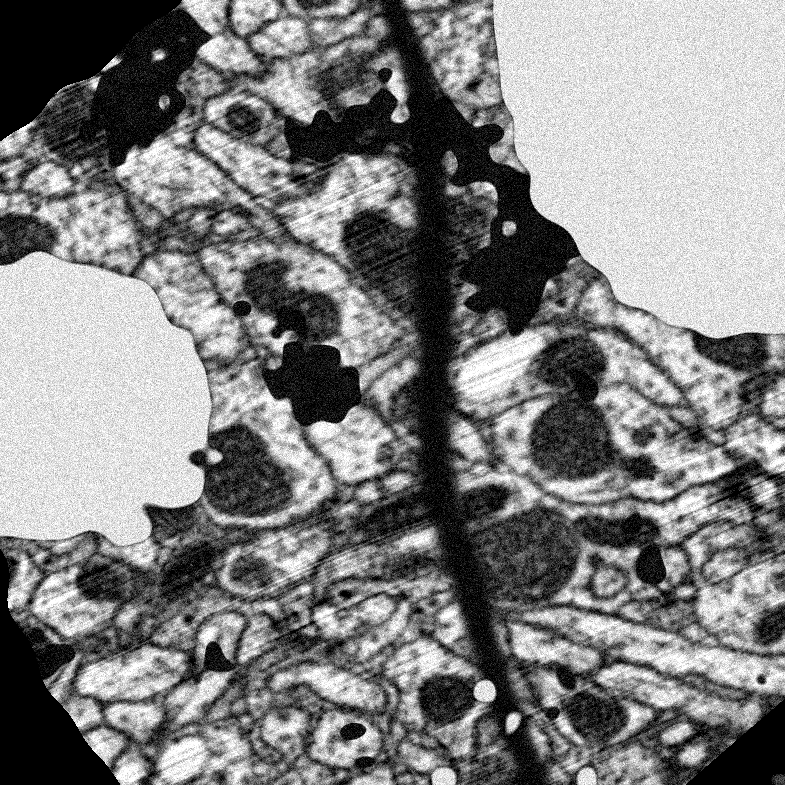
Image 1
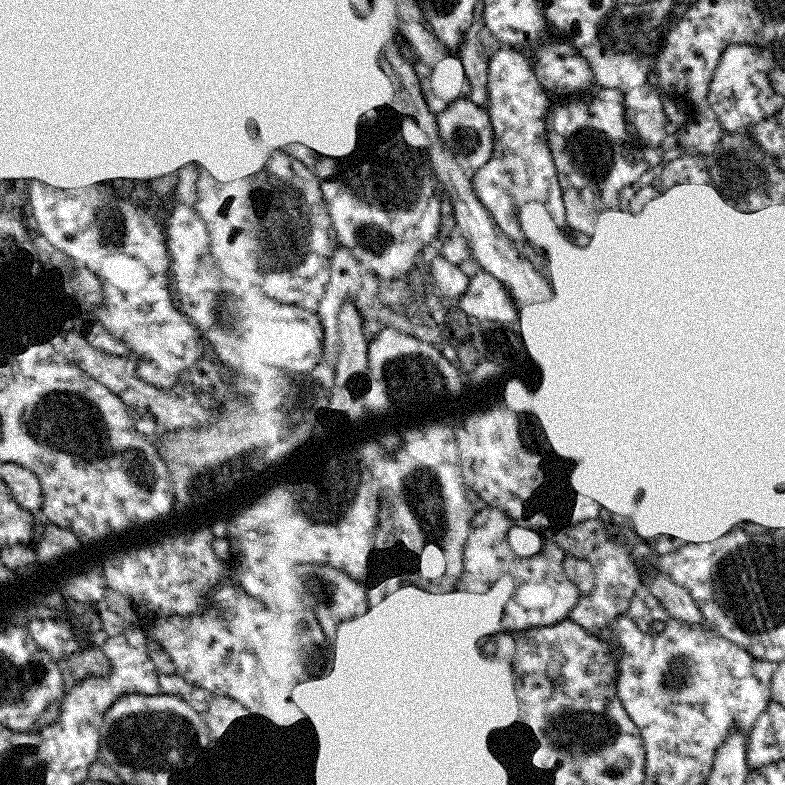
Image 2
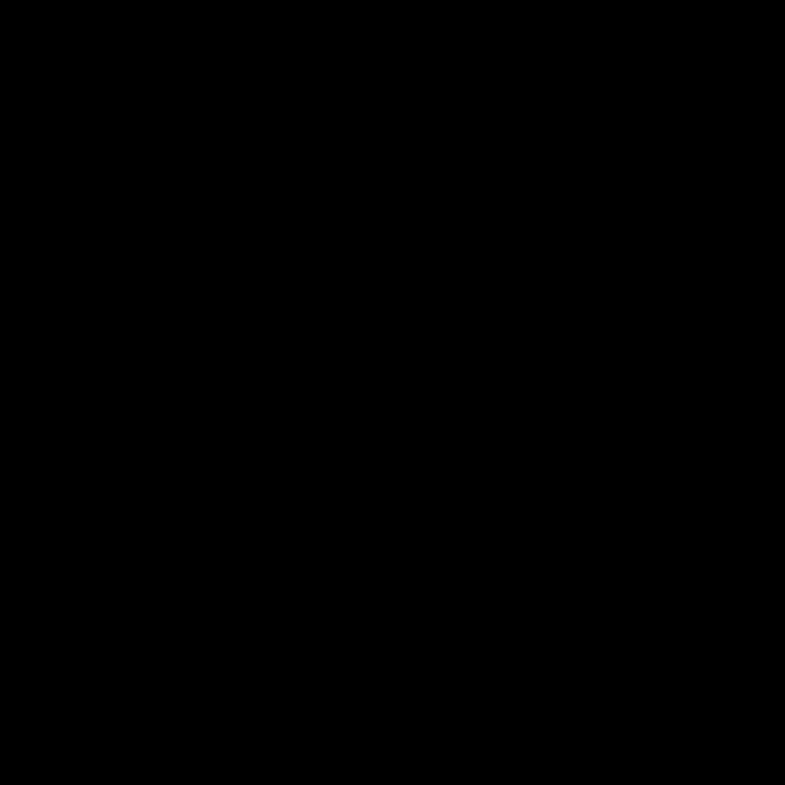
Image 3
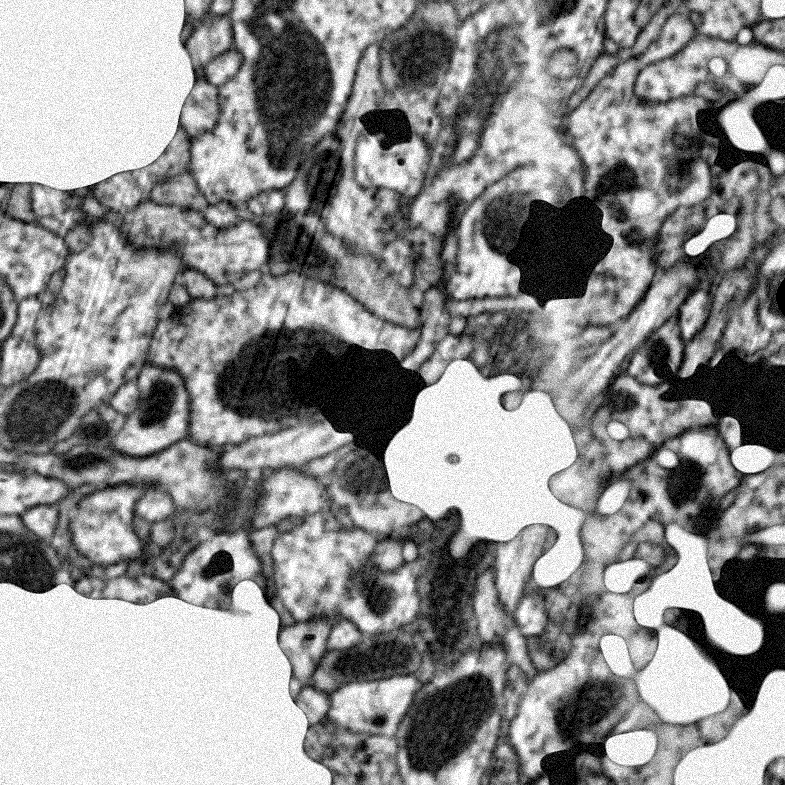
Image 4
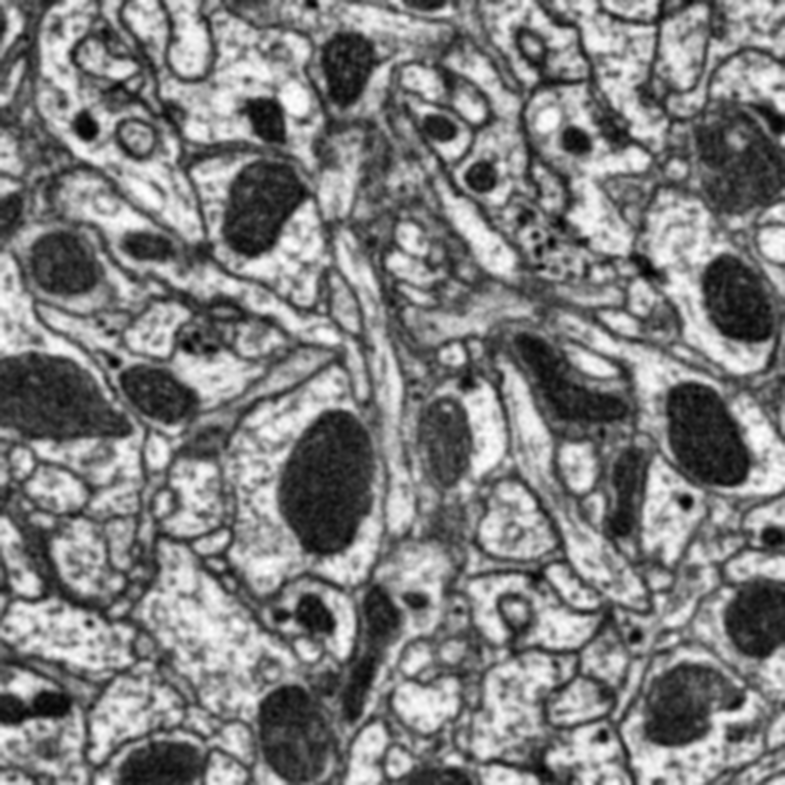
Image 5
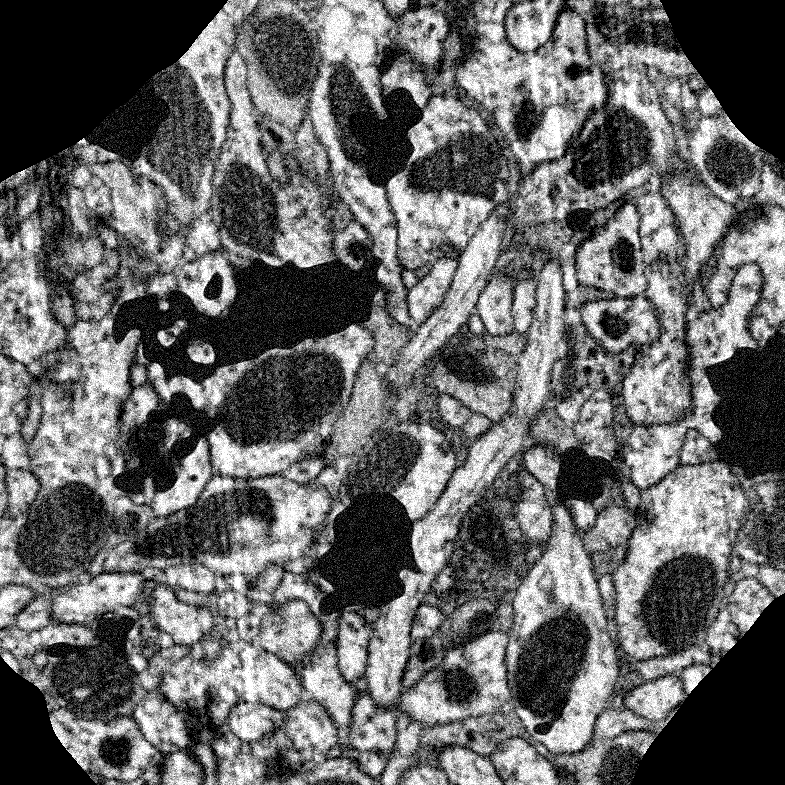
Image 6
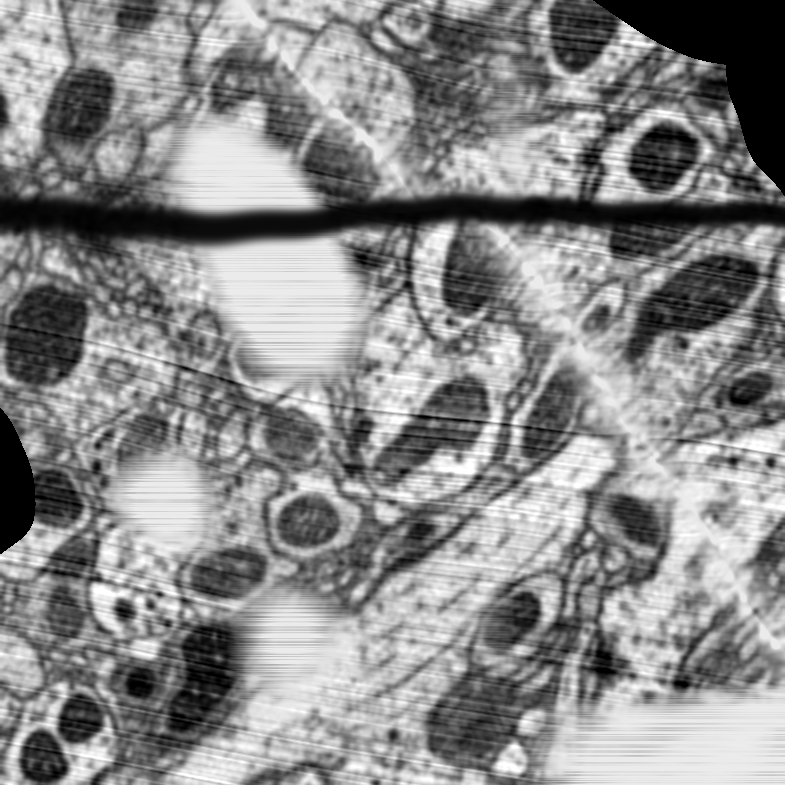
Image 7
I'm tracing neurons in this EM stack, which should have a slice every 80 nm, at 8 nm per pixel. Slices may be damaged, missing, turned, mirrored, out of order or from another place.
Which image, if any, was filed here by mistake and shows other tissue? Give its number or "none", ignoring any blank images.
7

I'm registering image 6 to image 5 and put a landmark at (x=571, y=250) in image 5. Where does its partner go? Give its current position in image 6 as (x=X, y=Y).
(x=615, y=442)

